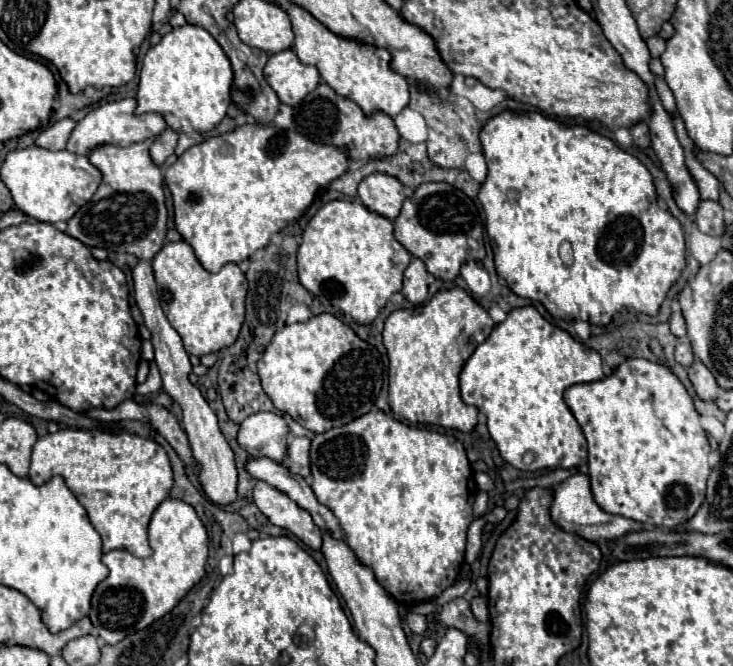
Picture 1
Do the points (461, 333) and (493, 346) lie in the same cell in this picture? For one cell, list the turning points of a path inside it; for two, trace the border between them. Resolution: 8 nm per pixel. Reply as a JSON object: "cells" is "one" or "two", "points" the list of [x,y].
{"cells":"two","points":[[480,413],[476,406],[463,402],[460,393],[459,374],[469,356],[473,354],[479,344],[482,344],[489,337],[496,324]]}

